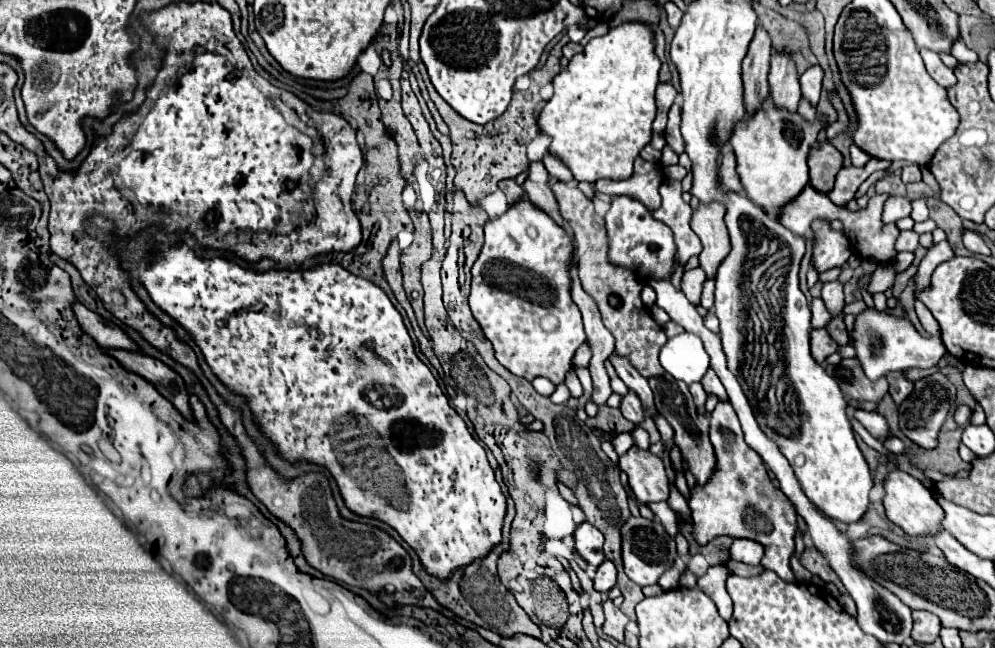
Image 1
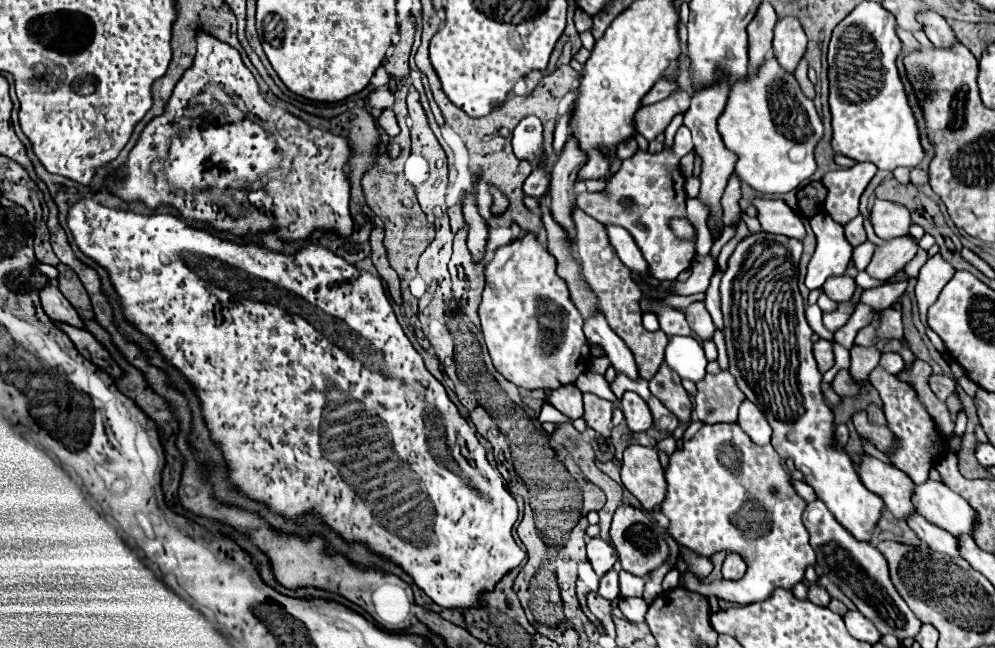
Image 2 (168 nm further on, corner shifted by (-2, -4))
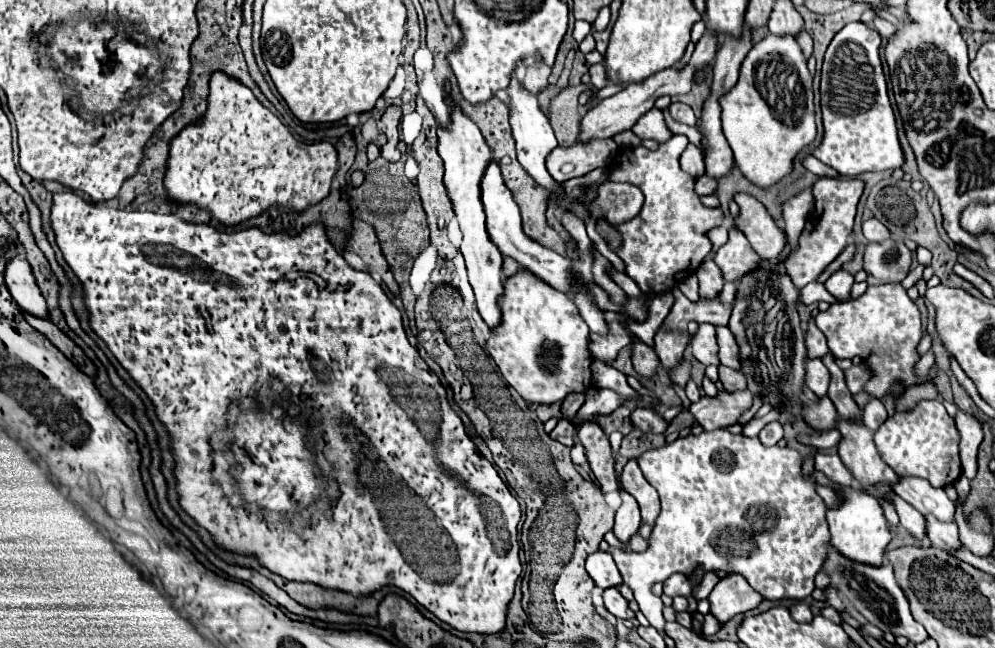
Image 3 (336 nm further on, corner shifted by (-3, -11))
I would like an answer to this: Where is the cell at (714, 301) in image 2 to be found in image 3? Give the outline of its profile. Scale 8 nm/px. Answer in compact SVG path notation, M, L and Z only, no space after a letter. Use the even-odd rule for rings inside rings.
M717 327L717 343L719 343L719 361L725 367L739 369L739 353L735 347L735 337L727 327Z

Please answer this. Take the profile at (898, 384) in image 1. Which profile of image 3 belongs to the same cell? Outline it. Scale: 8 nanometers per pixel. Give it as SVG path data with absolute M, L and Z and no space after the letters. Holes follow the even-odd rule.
M919 401L911 411L897 411L875 433L875 445L881 459L899 477L921 477L933 487L951 485L961 475L959 433L953 417L947 415L941 401Z

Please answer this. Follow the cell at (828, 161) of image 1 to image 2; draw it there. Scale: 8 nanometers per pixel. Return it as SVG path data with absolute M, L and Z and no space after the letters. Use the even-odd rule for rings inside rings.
M806 184L804 188L798 190L798 206L804 214L804 218L812 218L818 212L822 212L822 204L824 204L824 196L826 196L826 188L822 184Z

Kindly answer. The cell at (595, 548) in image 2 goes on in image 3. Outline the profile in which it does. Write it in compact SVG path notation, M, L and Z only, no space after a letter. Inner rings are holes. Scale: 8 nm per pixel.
M595 551L587 557L587 573L595 581L597 587L607 589L613 585L621 585L619 569L615 567L615 559L609 551Z

